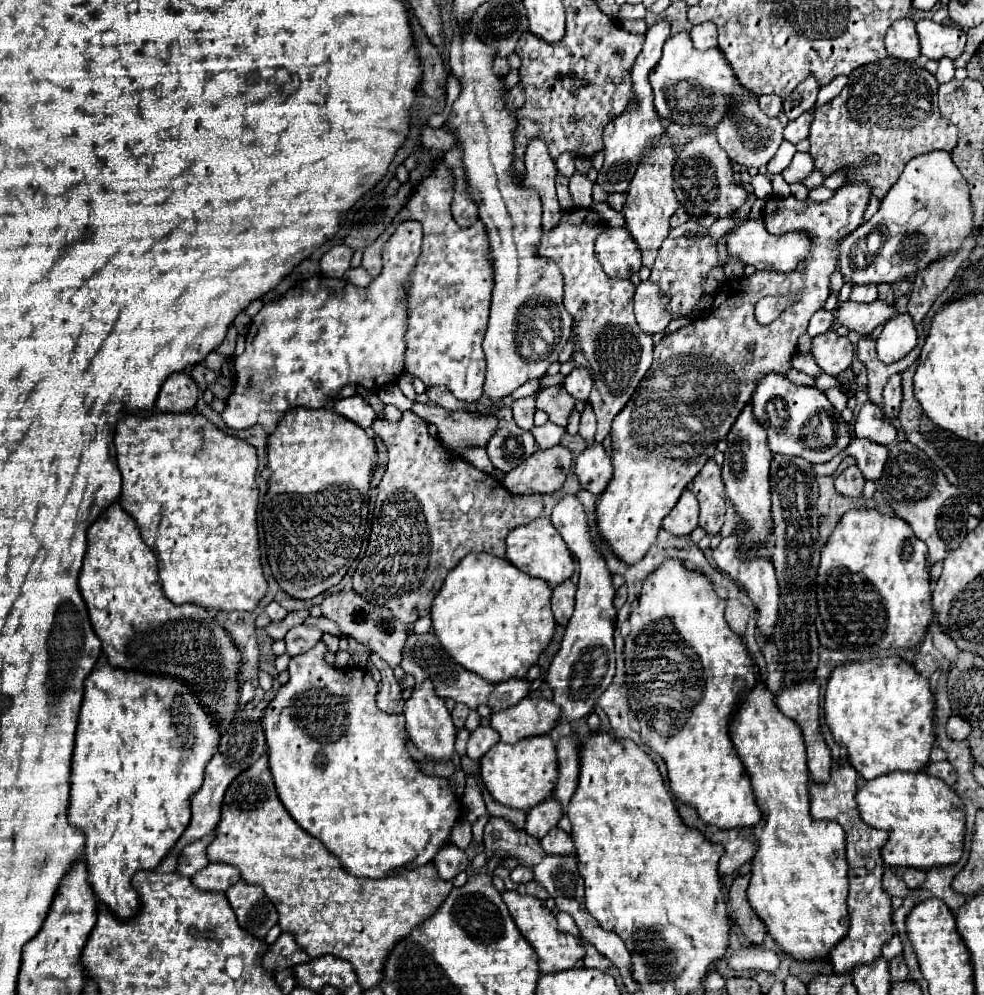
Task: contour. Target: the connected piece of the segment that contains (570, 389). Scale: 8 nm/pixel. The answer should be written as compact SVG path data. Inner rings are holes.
M573 369L567 377L563 387L567 389L567 393L581 403L587 403L589 393L593 389L593 379L589 379L589 371L581 371L581 369Z

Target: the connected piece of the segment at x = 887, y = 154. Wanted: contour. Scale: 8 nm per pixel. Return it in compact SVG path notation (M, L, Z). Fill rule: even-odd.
M885 57L877 63L869 63L865 67L857 67L849 75L849 83L845 89L831 99L827 105L821 105L815 111L815 119L811 123L811 157L815 161L815 171L823 175L831 175L835 171L847 171L845 183L867 183L871 195L883 199L887 191L897 183L899 175L903 173L907 161L917 155L931 153L931 151L947 151L951 153L957 145L957 127L951 125L947 119L941 117L937 107L937 79L915 61L901 61L893 57ZM877 155L877 163L865 163L867 157Z

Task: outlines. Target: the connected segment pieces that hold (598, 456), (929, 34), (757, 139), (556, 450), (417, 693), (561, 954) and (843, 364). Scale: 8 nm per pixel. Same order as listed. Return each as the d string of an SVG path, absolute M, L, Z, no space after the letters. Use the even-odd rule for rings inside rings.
M599 443L587 447L575 461L575 475L585 491L601 495L613 477L611 457L605 453L605 449Z
M923 19L917 23L917 33L921 39L921 55L927 59L955 59L965 47L965 33L959 27Z
M731 95L731 109L723 115L719 125L715 127L719 145L725 149L725 153L731 157L733 163L739 163L747 169L759 169L761 165L767 165L773 155L777 153L779 145L783 143L783 125L777 117L767 117L759 109L757 95L747 95L747 99L739 99L739 95Z
M563 445L533 453L503 477L503 487L513 495L551 493L565 483L571 469L571 451Z
M423 681L419 687L411 691L411 697L405 701L403 715L407 719L407 733L411 735L411 741L419 751L429 755L435 763L451 761L451 755L455 751L455 725L445 707L445 701L435 693L433 683Z
M505 891L503 893L503 901L509 907L509 913L515 921L515 925L519 927L521 935L533 945L533 949L539 955L539 969L541 973L559 973L559 971L567 971L573 969L577 965L577 961L581 961L585 957L585 947L579 939L575 939L573 935L565 935L559 931L557 927L557 919L555 915L545 907L545 903L537 897L529 897L529 895L519 895L515 891Z
M827 331L815 337L811 353L817 365L833 377L843 373L851 365L853 355L855 355L851 341L847 337L839 337L835 331Z

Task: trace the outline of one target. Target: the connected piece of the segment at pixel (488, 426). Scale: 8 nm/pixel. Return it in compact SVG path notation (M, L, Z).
M415 403L413 411L423 421L435 425L437 439L455 453L461 453L467 447L487 447L489 439L499 429L497 417L485 417L467 411L449 411L423 403Z

